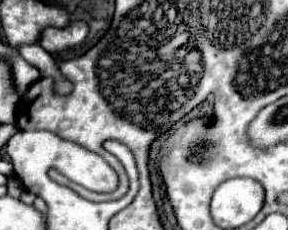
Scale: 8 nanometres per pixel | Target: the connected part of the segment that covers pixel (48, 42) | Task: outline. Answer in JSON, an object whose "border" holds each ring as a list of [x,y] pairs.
{"border":[[[80,20],[64,26],[64,28],[48,26],[48,28],[42,30],[42,34],[38,38],[38,44],[48,52],[62,52],[66,48],[82,44],[86,34],[88,34],[88,24],[80,22]]]}

